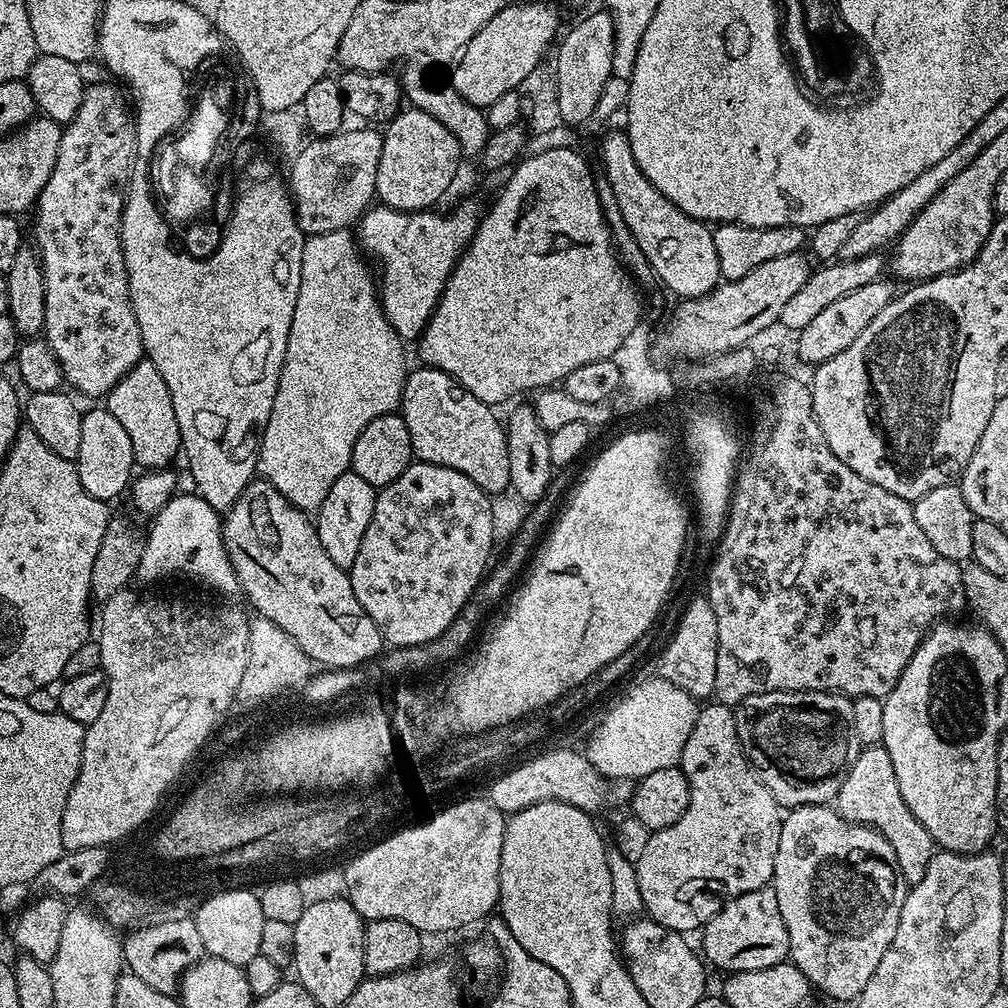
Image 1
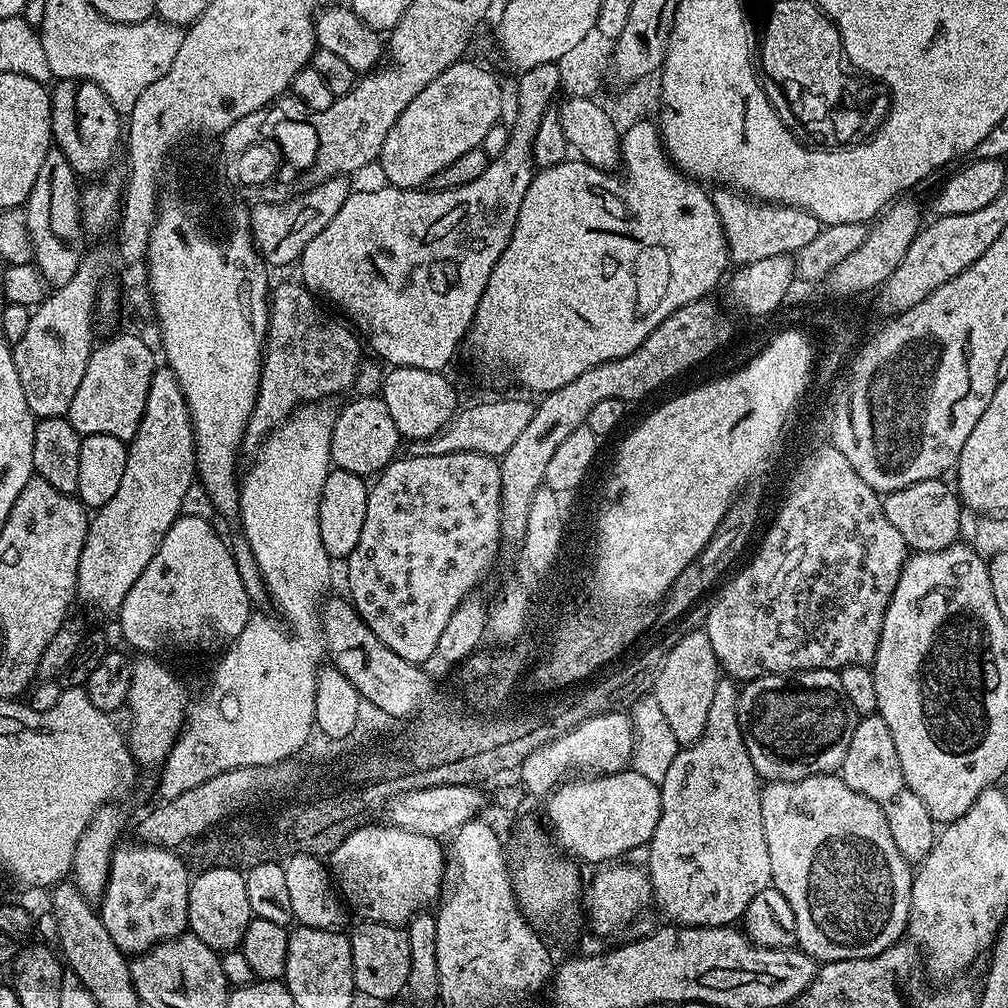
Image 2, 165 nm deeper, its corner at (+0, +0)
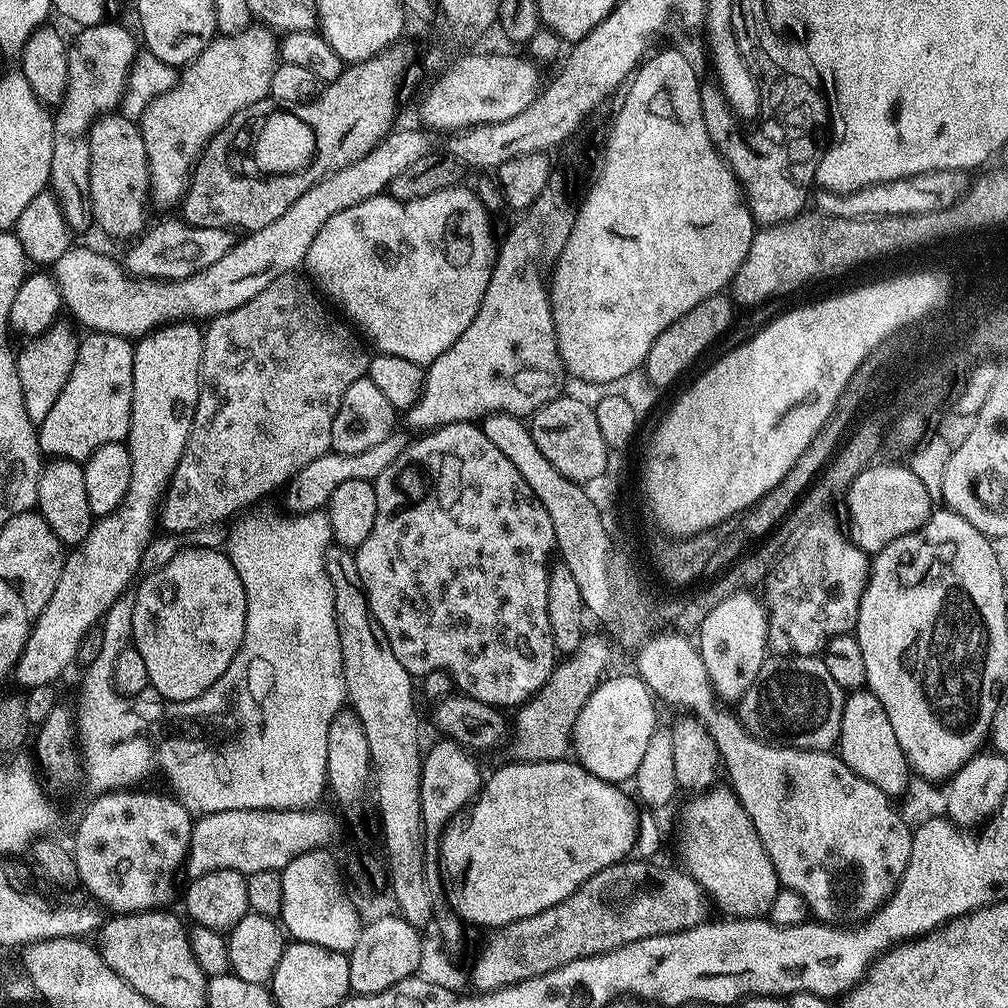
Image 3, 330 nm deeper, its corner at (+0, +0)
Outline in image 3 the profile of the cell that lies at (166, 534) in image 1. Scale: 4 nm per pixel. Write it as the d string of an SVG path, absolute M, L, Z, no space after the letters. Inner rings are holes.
M184 548L181 552L173 551L168 557L166 566L162 566L157 572L147 573L143 578L144 581L142 581L143 579L139 581L140 589L134 592L132 644L138 650L138 654L142 654L142 659L146 661L146 674L151 691L155 692L157 697L168 702L198 698L203 692L210 690L210 686L214 686L214 682L218 682L218 678L222 678L222 674L226 674L226 666L230 666L230 662L234 662L234 654L238 654L244 641L248 599L246 590L242 590L242 578L238 578L238 570L234 570L227 551L220 549L219 552L216 548Z

